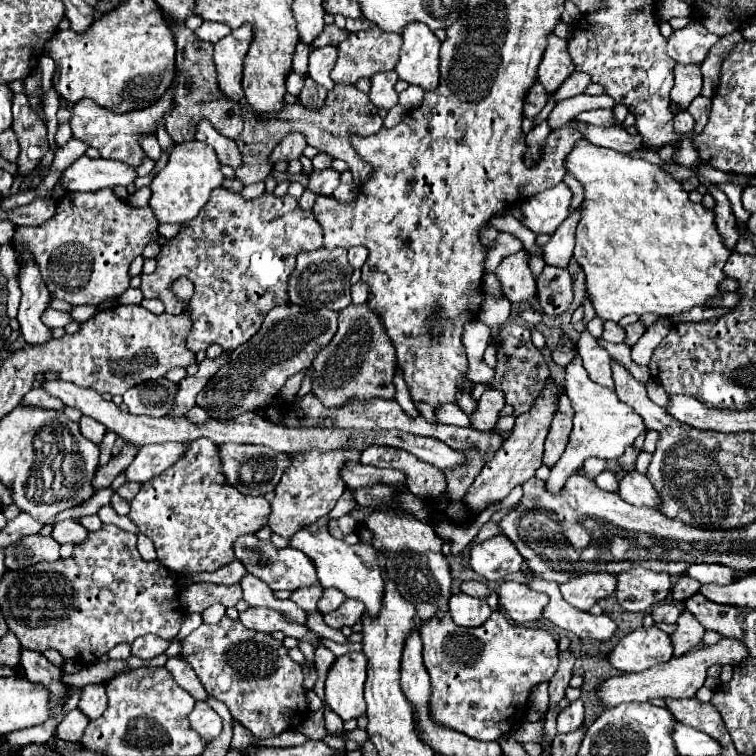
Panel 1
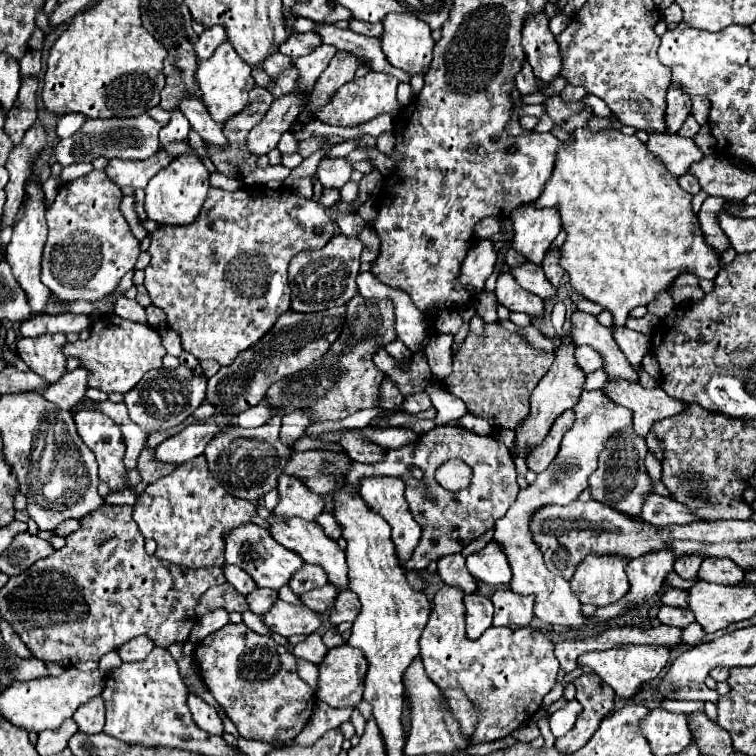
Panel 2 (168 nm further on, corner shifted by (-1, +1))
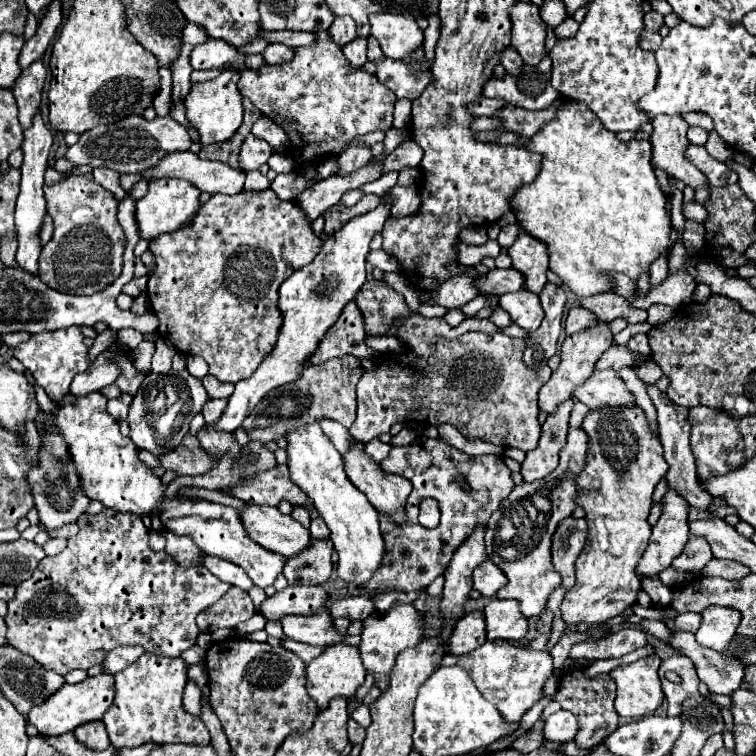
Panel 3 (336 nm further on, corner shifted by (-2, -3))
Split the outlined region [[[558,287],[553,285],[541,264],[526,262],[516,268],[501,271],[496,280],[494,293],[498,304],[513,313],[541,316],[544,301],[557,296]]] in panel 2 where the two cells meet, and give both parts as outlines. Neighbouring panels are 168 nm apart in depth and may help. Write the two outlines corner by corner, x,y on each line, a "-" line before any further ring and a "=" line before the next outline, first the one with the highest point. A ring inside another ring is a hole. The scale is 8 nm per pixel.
527,261
525,264
521,264
521,266
508,268
508,270
514,273
520,287
532,292
532,294
536,294
543,301
551,300
553,296
557,296
558,287
549,281
541,264
=
510,270
499,273
494,293
498,304
505,306
513,313
524,313
532,317
543,315
543,299
520,287
519,281

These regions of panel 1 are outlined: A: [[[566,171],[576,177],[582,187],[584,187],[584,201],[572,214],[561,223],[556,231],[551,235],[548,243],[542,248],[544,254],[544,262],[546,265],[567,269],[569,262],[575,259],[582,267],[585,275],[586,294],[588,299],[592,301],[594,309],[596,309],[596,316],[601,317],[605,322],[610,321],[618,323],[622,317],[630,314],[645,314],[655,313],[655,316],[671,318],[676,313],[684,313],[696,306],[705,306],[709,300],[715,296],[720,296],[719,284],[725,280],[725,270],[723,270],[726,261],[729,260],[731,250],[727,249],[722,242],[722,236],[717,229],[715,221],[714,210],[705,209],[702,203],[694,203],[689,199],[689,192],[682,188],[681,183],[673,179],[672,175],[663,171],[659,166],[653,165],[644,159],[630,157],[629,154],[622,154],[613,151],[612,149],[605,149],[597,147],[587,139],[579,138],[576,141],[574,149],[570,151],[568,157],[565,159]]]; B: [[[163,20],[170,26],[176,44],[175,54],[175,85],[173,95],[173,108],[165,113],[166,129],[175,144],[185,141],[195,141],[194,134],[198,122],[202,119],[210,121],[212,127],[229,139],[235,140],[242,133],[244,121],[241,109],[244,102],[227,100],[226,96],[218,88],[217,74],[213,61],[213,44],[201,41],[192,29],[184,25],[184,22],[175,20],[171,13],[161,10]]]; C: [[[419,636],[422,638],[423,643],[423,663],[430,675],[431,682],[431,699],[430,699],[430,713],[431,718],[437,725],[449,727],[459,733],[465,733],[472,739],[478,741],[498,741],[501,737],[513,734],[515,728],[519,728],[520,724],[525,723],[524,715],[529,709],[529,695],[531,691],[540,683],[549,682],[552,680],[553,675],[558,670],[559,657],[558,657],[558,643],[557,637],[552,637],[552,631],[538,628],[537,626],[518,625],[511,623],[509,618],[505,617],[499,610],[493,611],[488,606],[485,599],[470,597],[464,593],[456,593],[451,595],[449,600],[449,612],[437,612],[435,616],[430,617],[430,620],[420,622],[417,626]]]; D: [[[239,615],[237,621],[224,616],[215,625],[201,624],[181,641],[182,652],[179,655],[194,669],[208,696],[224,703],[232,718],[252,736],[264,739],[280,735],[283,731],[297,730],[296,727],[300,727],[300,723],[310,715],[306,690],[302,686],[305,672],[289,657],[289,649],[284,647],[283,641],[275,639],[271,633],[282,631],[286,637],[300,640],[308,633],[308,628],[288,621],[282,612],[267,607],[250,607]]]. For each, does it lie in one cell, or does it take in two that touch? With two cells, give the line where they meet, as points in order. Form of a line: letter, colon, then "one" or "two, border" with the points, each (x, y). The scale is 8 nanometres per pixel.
A: two, border (580, 207), (579, 220), (574, 231), (573, 257)
B: one
C: two, border (449, 611), (451, 618), (462, 626), (478, 626), (492, 612)
D: two, border (239, 619), (247, 628), (270, 634)

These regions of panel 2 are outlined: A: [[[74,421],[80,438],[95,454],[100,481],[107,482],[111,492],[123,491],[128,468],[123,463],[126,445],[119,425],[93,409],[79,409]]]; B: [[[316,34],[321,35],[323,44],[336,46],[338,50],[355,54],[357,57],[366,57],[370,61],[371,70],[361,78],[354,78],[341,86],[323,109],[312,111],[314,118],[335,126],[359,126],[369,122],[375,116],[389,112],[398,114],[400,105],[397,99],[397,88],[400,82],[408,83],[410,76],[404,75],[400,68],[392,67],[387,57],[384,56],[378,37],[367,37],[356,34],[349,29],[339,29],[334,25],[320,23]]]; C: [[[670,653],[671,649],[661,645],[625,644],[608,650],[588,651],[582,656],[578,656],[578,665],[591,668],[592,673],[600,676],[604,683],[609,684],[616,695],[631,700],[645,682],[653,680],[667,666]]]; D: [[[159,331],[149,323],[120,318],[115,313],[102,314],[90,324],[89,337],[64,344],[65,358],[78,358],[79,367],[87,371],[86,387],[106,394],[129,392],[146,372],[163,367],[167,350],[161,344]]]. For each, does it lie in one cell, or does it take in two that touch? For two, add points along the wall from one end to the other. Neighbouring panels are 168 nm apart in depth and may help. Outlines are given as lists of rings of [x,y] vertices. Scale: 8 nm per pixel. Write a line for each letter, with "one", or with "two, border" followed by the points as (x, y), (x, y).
A: one
B: two, border (371, 70), (391, 73), (400, 81)
C: one
D: one

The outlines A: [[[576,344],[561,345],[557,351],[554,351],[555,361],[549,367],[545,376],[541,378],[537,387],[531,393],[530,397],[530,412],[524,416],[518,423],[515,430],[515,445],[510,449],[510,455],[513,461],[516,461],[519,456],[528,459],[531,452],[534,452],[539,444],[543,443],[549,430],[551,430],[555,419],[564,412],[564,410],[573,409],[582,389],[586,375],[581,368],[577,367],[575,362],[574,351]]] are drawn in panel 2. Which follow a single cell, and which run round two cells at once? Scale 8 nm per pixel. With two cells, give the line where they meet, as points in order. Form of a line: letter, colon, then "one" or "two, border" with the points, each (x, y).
A: one

